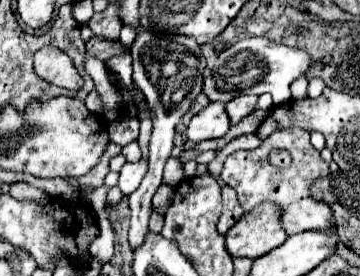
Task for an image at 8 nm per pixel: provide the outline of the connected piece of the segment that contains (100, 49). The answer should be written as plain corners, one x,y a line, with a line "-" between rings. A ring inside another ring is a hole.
92,37
88,43
86,43
86,51
96,55
98,59
102,61
108,61
110,57
118,55
124,51
124,47
120,43
112,43
112,41
102,41
100,37

